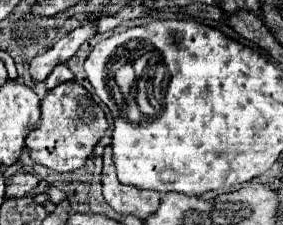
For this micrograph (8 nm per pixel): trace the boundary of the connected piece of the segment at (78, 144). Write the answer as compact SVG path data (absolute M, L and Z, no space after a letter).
M65 82L49 90L41 102L41 124L31 130L25 144L35 164L47 166L55 172L71 172L85 164L93 154L95 144L107 130L107 118L103 108L91 98L91 94L79 82Z

